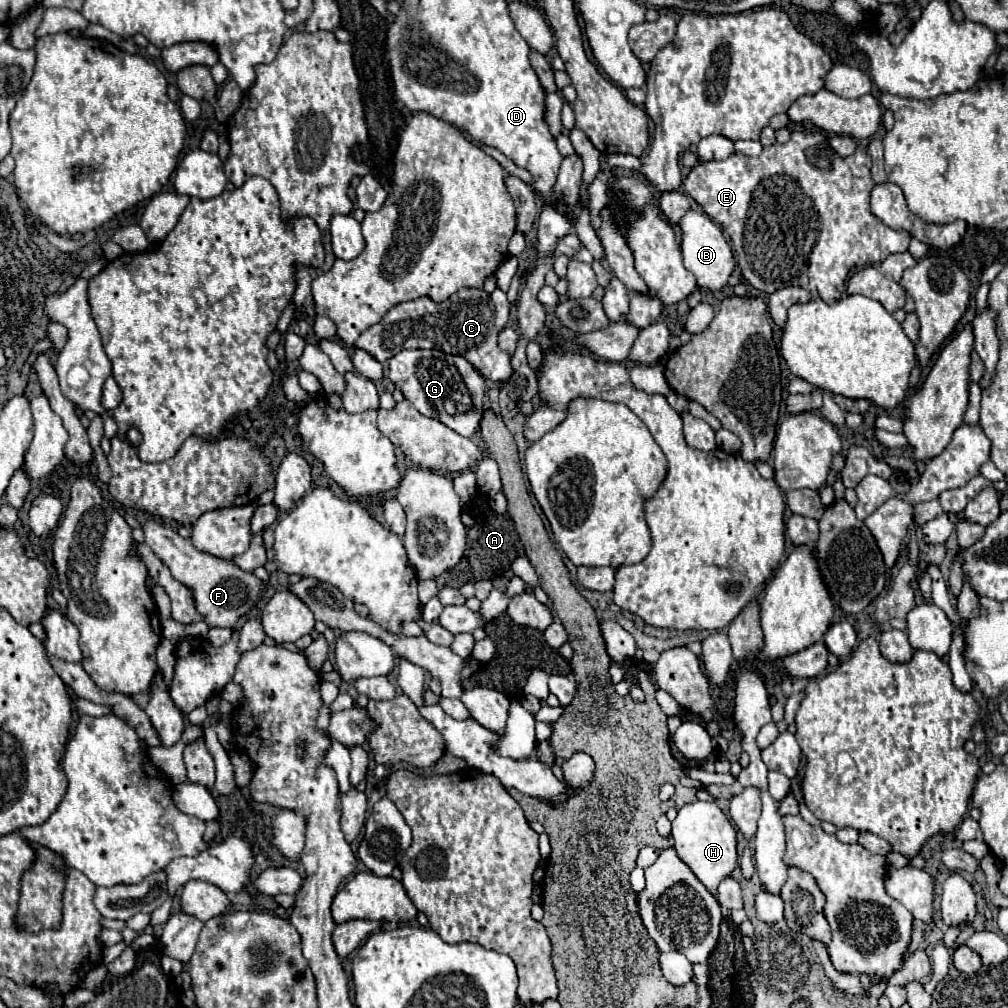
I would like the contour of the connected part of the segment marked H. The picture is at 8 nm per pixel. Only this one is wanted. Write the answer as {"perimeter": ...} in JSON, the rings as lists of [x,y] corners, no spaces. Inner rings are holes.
{"perimeter":[[[693,801],[679,809],[671,835],[675,839],[675,851],[679,859],[695,873],[695,877],[715,895],[717,885],[731,875],[737,865],[737,849],[735,849],[735,829],[725,813],[717,807],[717,803]]]}

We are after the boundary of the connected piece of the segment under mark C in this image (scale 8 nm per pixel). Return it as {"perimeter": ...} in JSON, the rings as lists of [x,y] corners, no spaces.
{"perimeter":[[[467,287],[459,289],[447,301],[431,301],[429,297],[419,297],[415,301],[405,301],[395,305],[377,325],[369,327],[357,341],[359,349],[371,353],[377,361],[385,363],[401,349],[441,349],[443,353],[455,353],[467,357],[475,365],[477,373],[483,373],[487,381],[507,381],[513,373],[511,357],[497,347],[497,335],[503,323],[509,319],[507,295],[497,287],[493,293],[483,289]]]}

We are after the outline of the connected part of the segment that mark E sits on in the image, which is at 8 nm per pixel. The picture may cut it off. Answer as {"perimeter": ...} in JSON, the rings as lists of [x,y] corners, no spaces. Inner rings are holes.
{"perimeter":[[[793,131],[791,141],[765,147],[759,157],[733,153],[725,161],[697,163],[685,179],[685,191],[731,239],[745,283],[763,293],[795,285],[809,289],[827,303],[835,303],[845,291],[849,271],[881,263],[891,253],[903,253],[911,241],[907,231],[895,231],[871,215],[869,193],[875,187],[869,173],[871,166],[867,147],[858,146],[853,155],[839,157],[823,133]]]}

